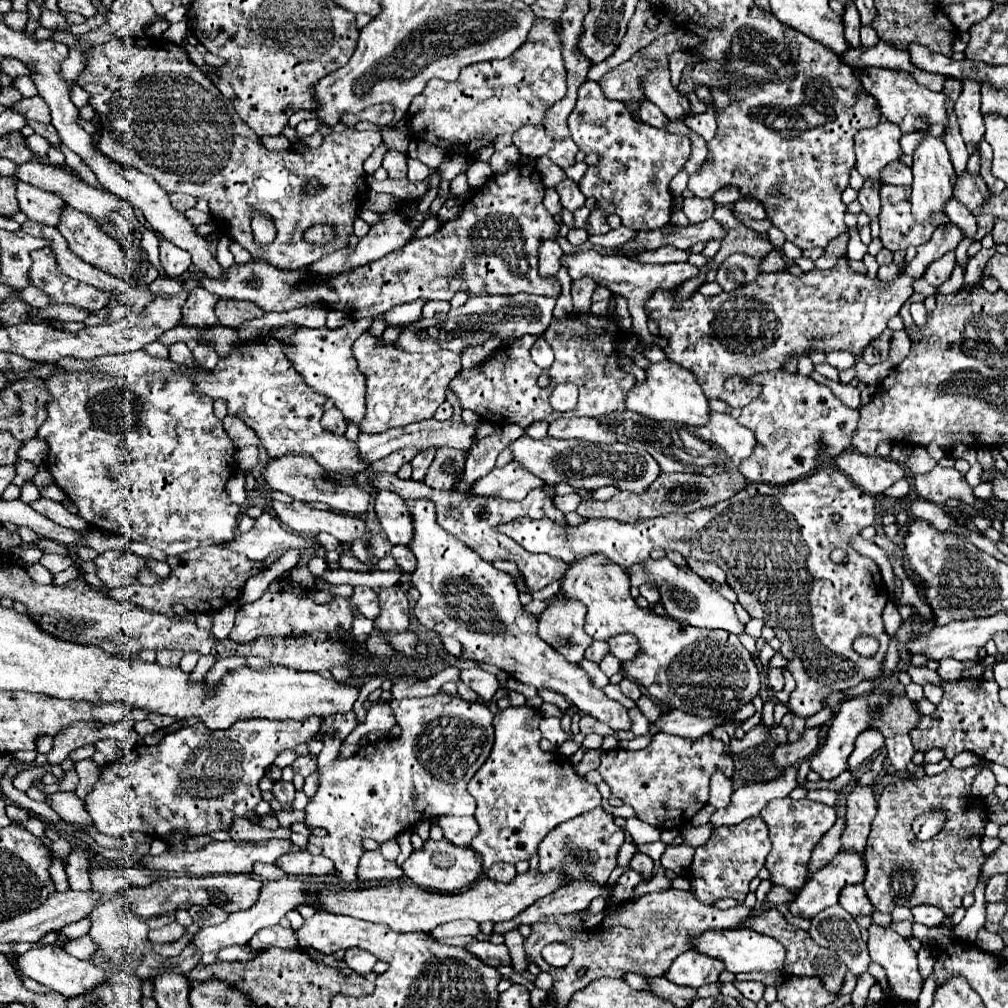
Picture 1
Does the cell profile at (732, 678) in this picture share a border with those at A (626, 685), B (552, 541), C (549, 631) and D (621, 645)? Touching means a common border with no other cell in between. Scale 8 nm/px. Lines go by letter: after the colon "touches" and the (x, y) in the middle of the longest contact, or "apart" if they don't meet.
A: touches (633, 679)
B: touches (602, 554)
C: touches (585, 612)
D: touches (637, 641)

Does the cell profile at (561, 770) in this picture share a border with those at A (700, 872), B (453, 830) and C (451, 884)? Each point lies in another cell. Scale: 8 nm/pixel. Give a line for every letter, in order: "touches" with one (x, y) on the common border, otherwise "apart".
A: apart
B: touches (478, 829)
C: touches (479, 857)

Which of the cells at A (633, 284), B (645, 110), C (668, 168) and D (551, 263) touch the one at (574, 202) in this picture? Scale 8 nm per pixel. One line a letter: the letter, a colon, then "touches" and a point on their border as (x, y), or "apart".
A: apart
B: apart
C: touches (581, 190)
D: apart

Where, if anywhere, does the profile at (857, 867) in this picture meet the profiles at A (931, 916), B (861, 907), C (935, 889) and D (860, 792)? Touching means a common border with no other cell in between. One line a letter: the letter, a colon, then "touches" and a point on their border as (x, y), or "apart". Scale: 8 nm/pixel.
A: apart
B: touches (845, 886)
C: touches (866, 869)
D: touches (854, 850)

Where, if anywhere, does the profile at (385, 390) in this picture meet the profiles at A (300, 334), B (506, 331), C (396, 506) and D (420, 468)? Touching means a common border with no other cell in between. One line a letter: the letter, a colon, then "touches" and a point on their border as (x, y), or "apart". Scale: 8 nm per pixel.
A: touches (362, 374)
B: touches (425, 352)
C: apart
D: apart

